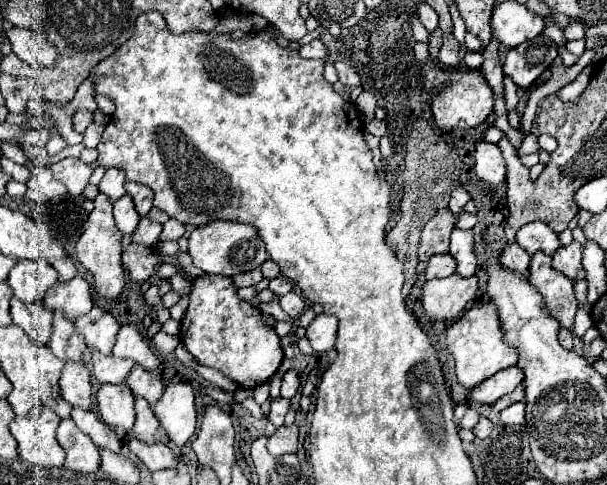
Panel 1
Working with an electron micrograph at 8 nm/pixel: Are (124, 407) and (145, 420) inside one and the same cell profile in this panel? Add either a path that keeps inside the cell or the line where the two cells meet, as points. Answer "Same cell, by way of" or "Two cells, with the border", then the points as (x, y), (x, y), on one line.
Two cells, with the border (129, 435), (136, 423), (135, 399)

